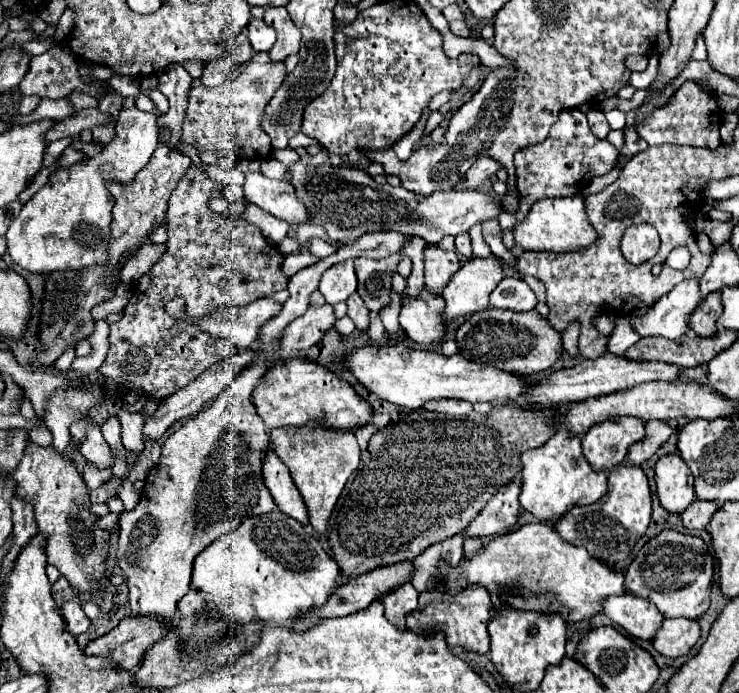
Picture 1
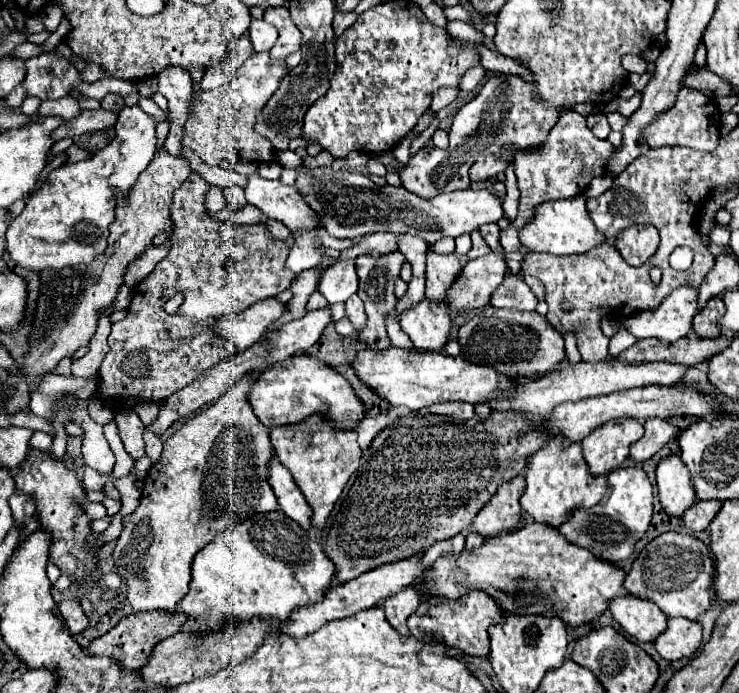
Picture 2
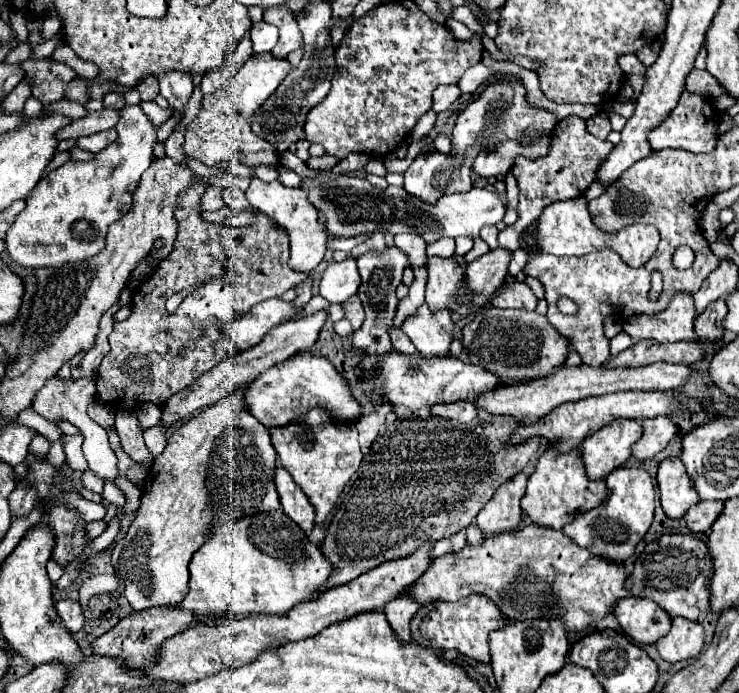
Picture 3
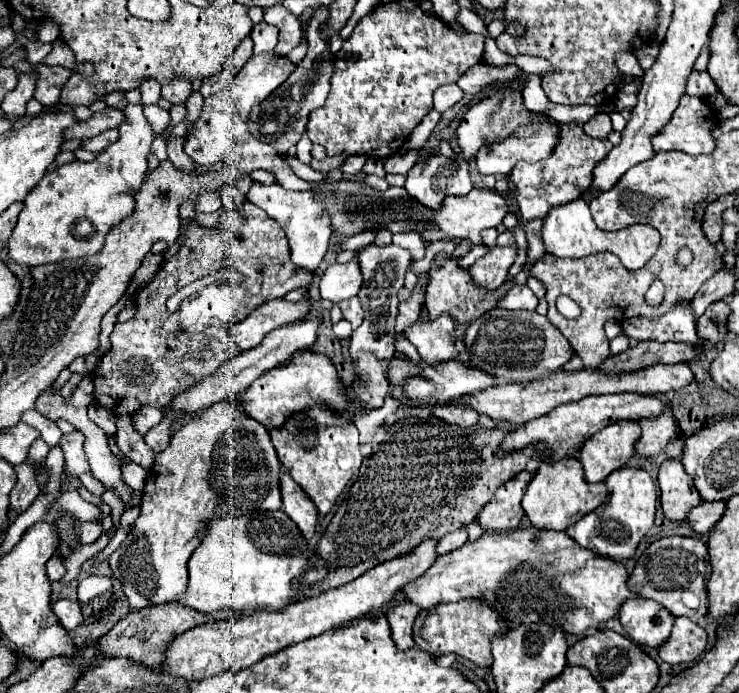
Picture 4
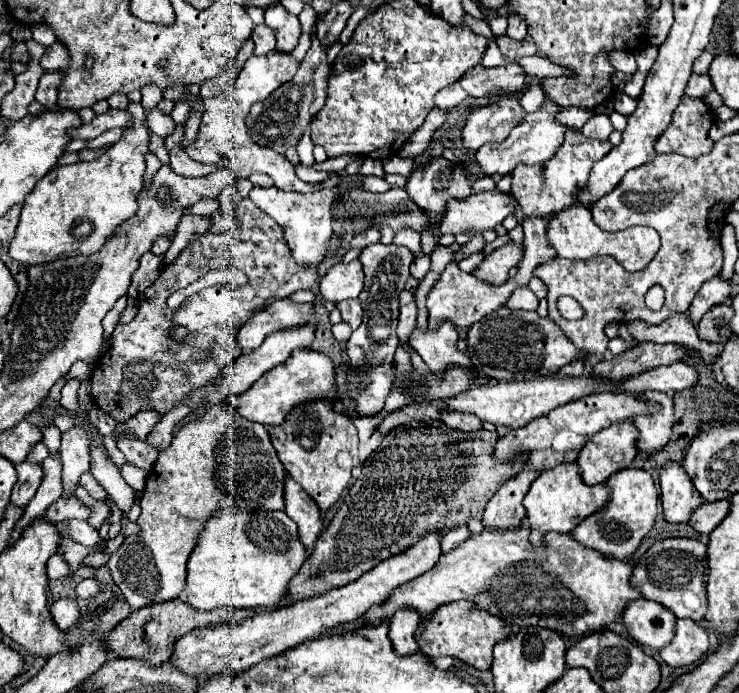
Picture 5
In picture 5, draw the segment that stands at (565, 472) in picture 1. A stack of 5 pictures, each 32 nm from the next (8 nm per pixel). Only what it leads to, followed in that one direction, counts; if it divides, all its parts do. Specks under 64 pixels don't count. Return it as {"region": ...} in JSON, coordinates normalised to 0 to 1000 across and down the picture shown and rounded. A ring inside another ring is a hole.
{"region":[[[760,667],[758,672],[750,672],[747,678],[733,678],[731,687],[720,696],[714,713],[709,716],[709,733],[712,745],[720,759],[717,782],[723,788],[733,785],[733,771],[750,765],[769,771],[785,750],[804,742],[809,733],[815,733],[823,724],[823,704],[817,698],[812,701],[796,701],[785,690],[785,675],[779,667]]]}

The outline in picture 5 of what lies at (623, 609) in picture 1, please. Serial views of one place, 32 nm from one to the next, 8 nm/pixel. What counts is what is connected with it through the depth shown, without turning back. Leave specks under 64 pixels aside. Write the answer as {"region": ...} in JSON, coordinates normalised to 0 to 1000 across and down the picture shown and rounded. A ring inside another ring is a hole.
{"region":[[[863,863],[844,877],[842,900],[858,926],[893,938],[912,918],[915,889],[890,869]]]}

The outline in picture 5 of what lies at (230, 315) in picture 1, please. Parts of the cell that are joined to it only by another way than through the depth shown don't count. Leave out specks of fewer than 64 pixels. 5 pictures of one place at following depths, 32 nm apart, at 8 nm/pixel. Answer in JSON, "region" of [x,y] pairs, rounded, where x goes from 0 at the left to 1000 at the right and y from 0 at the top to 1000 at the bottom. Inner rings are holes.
{"region":[[[373,433],[357,447],[349,447],[327,473],[322,473],[322,494],[327,505],[344,505],[352,494],[373,476],[406,470],[422,462],[422,439],[401,439],[395,433]]]}

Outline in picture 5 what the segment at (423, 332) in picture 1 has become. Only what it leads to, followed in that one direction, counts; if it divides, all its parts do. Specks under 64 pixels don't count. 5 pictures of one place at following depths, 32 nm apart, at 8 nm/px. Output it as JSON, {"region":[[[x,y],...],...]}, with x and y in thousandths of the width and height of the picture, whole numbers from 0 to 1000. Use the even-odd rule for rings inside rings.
{"region":[[[606,462],[595,465],[593,473],[582,470],[576,476],[560,473],[555,482],[555,496],[571,514],[576,528],[582,534],[595,534],[595,537],[606,528],[639,531],[636,517],[617,502],[617,491],[620,491],[617,473]]]}

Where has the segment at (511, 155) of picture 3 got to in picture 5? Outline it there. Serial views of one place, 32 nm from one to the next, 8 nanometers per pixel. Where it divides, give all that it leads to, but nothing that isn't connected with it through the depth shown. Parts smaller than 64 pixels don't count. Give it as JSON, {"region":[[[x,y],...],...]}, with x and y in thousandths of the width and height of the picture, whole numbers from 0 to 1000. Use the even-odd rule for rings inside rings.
{"region":[[[739,141],[739,150],[733,159],[728,162],[720,162],[720,165],[712,165],[709,176],[704,182],[698,182],[690,196],[682,202],[682,205],[671,205],[671,208],[660,208],[660,211],[652,211],[647,219],[644,219],[644,234],[650,240],[650,248],[658,251],[658,254],[666,254],[666,251],[690,251],[696,245],[696,240],[701,234],[709,234],[709,237],[728,237],[728,234],[736,234],[742,228],[747,228],[747,222],[755,216],[755,211],[760,208],[763,202],[763,185],[752,170],[750,170],[750,162],[755,159],[755,153]]]}

